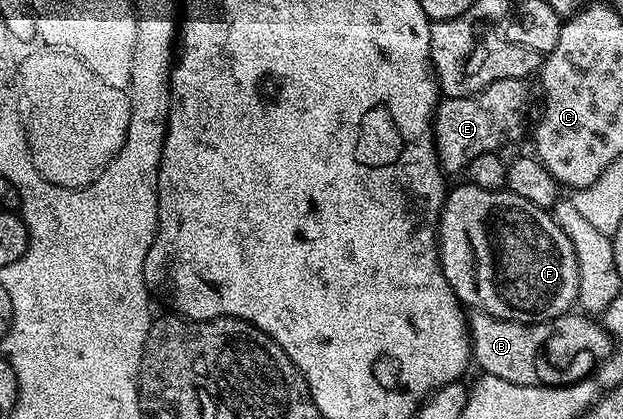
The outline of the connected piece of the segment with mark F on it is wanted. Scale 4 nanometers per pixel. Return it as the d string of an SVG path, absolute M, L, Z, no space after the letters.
M461 183L457 189L449 188L440 213L438 244L446 283L450 283L461 305L469 310L507 321L537 325L565 316L571 310L568 308L577 304L579 261L571 240L549 210L534 207L534 203L526 203L526 199L518 195L504 189L482 191L482 187L467 183Z

